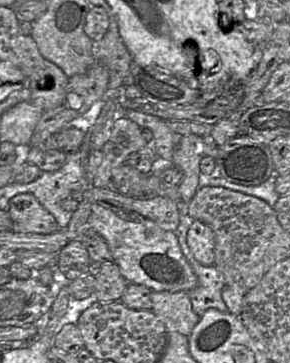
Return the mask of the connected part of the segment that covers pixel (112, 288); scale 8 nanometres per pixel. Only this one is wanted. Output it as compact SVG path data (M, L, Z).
M114 262L102 263L95 279L96 289L93 299L98 302L119 301L128 284Z

